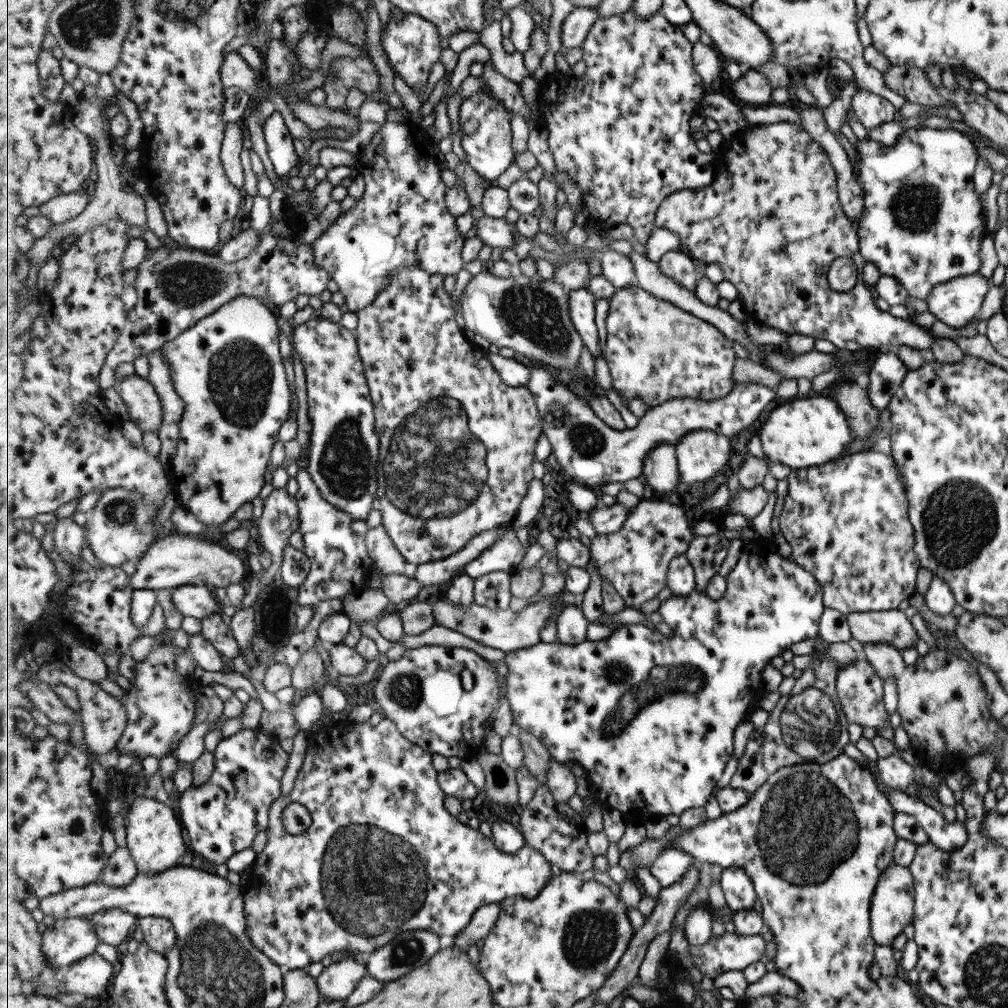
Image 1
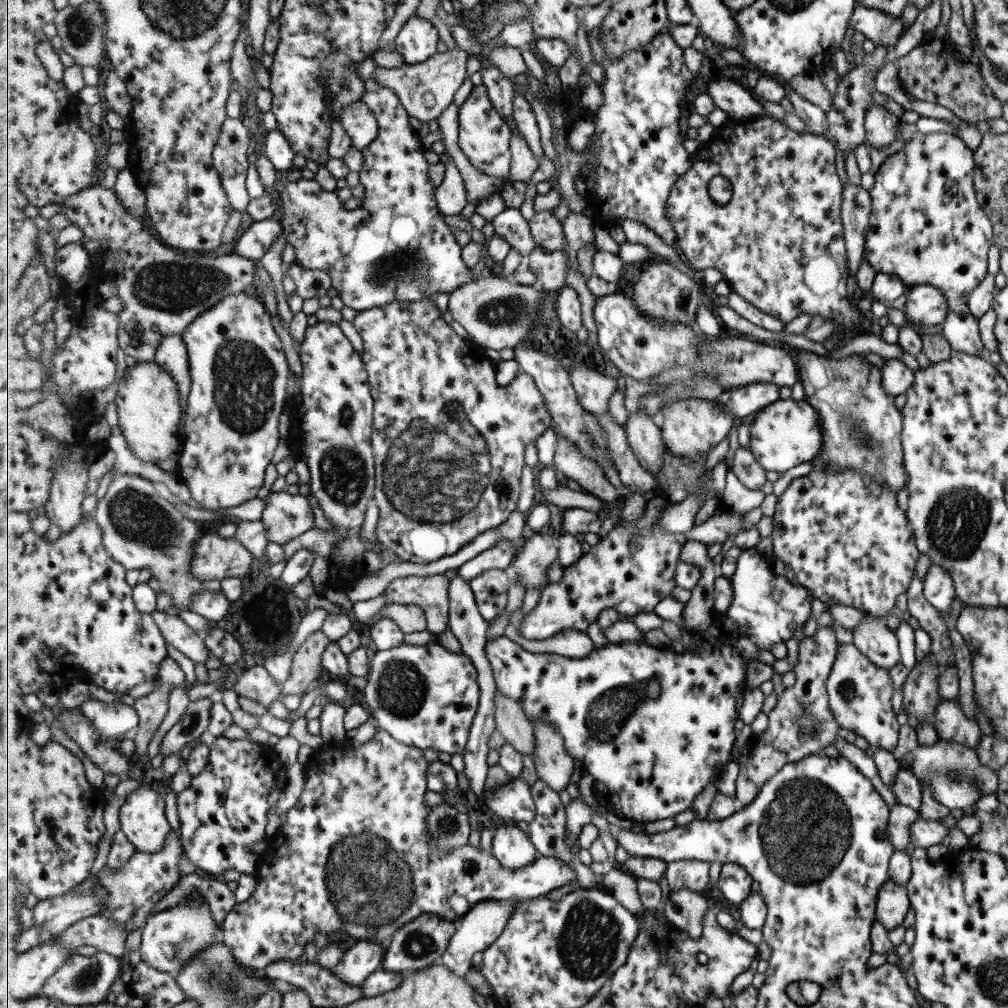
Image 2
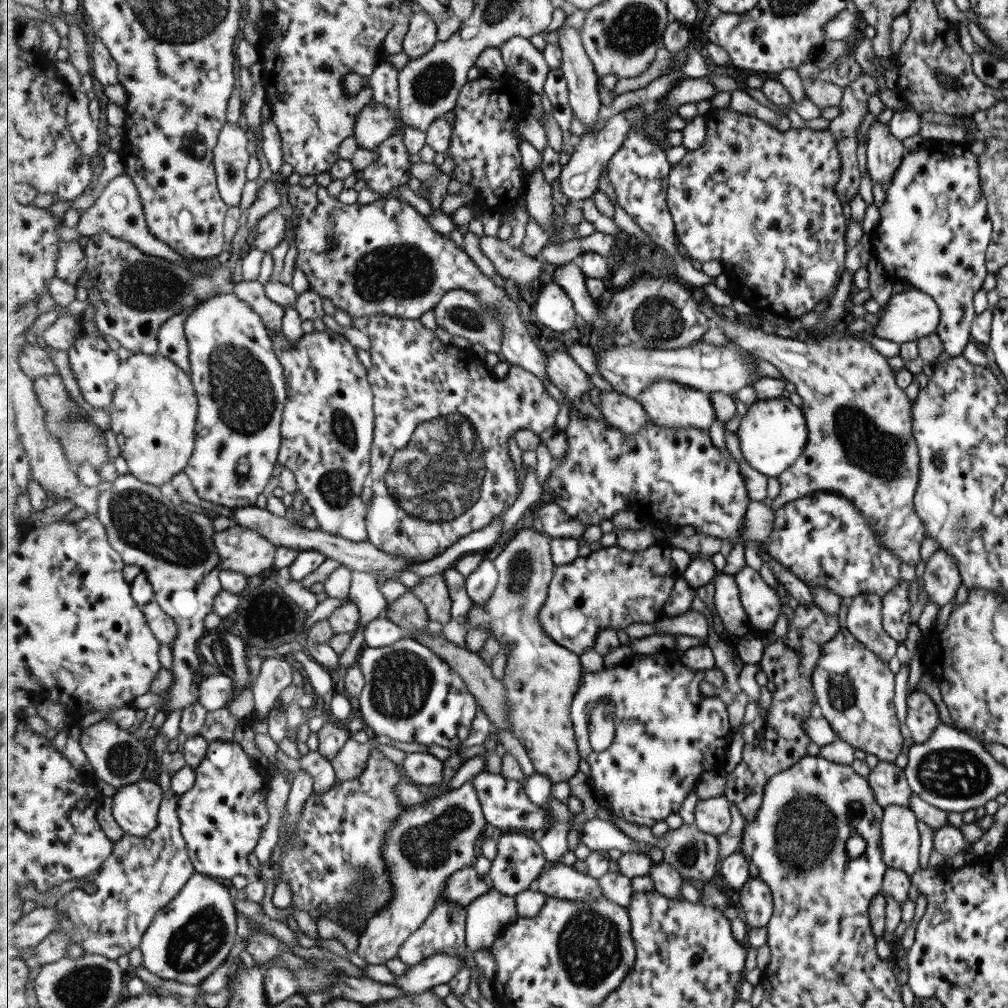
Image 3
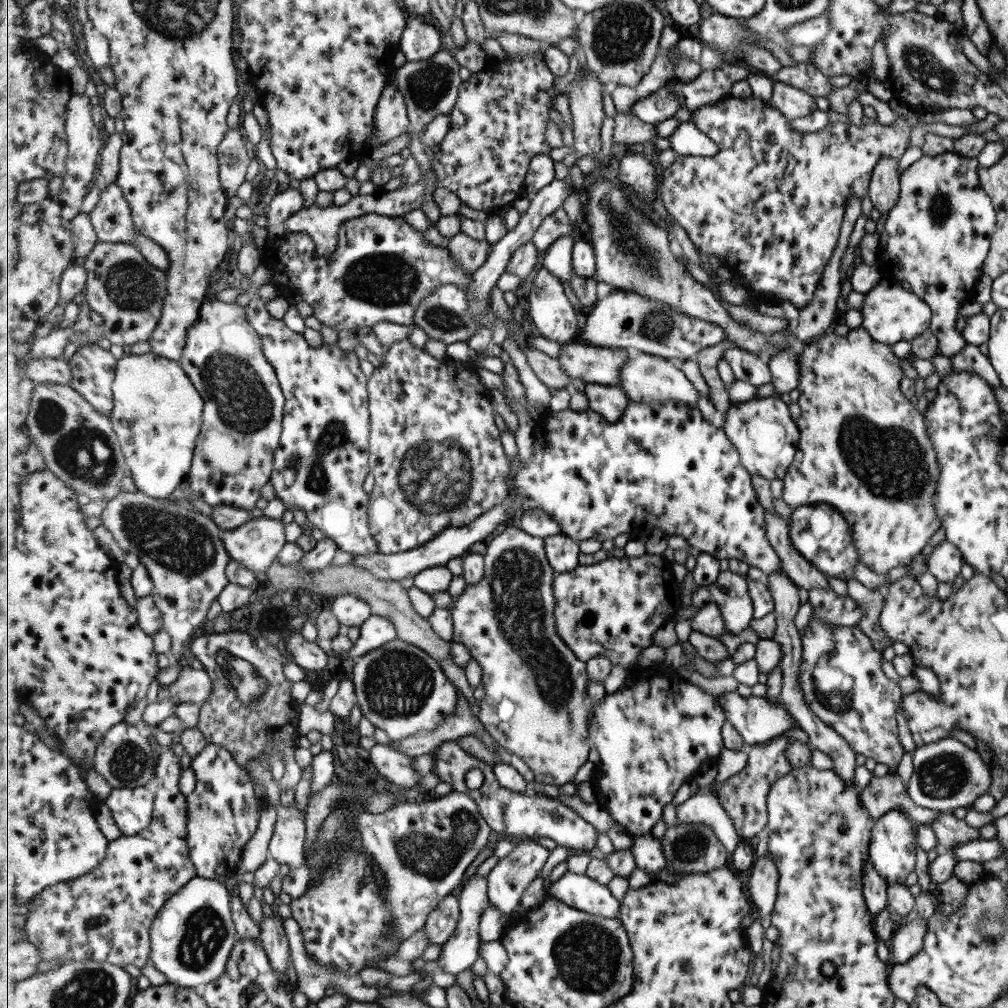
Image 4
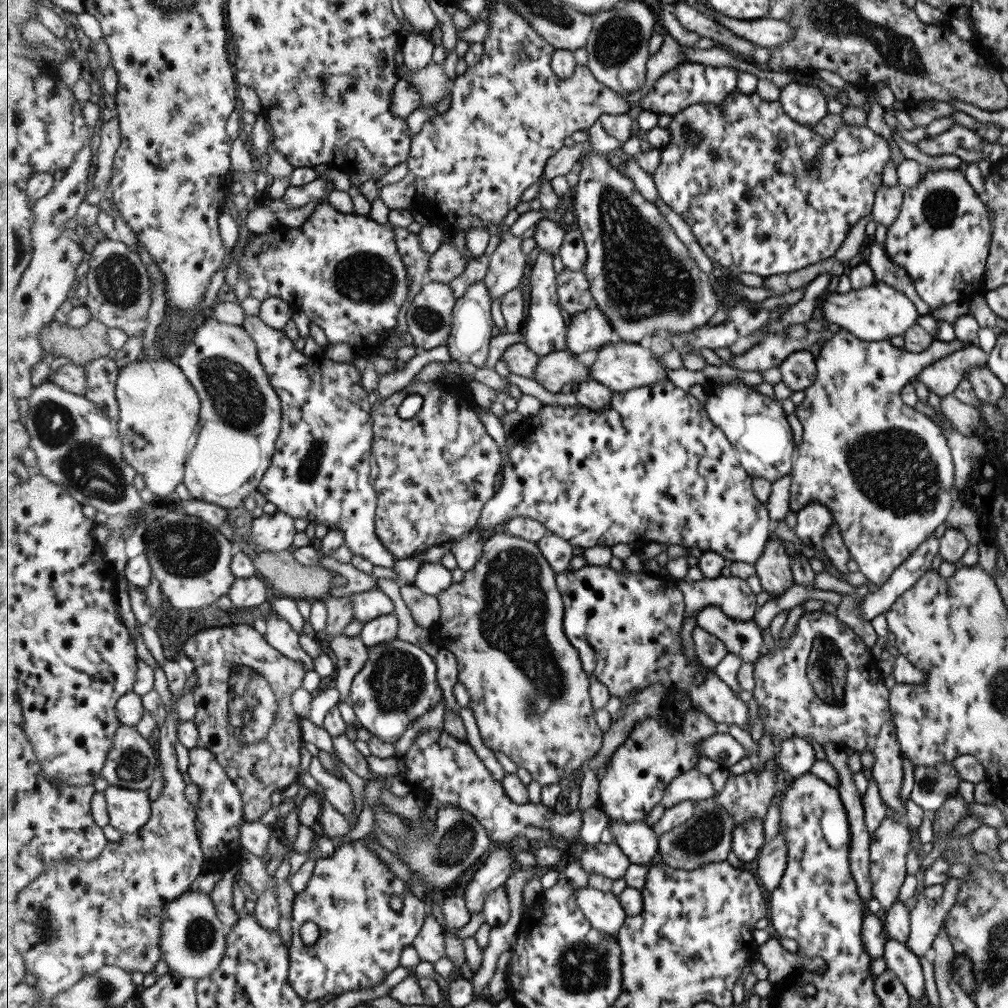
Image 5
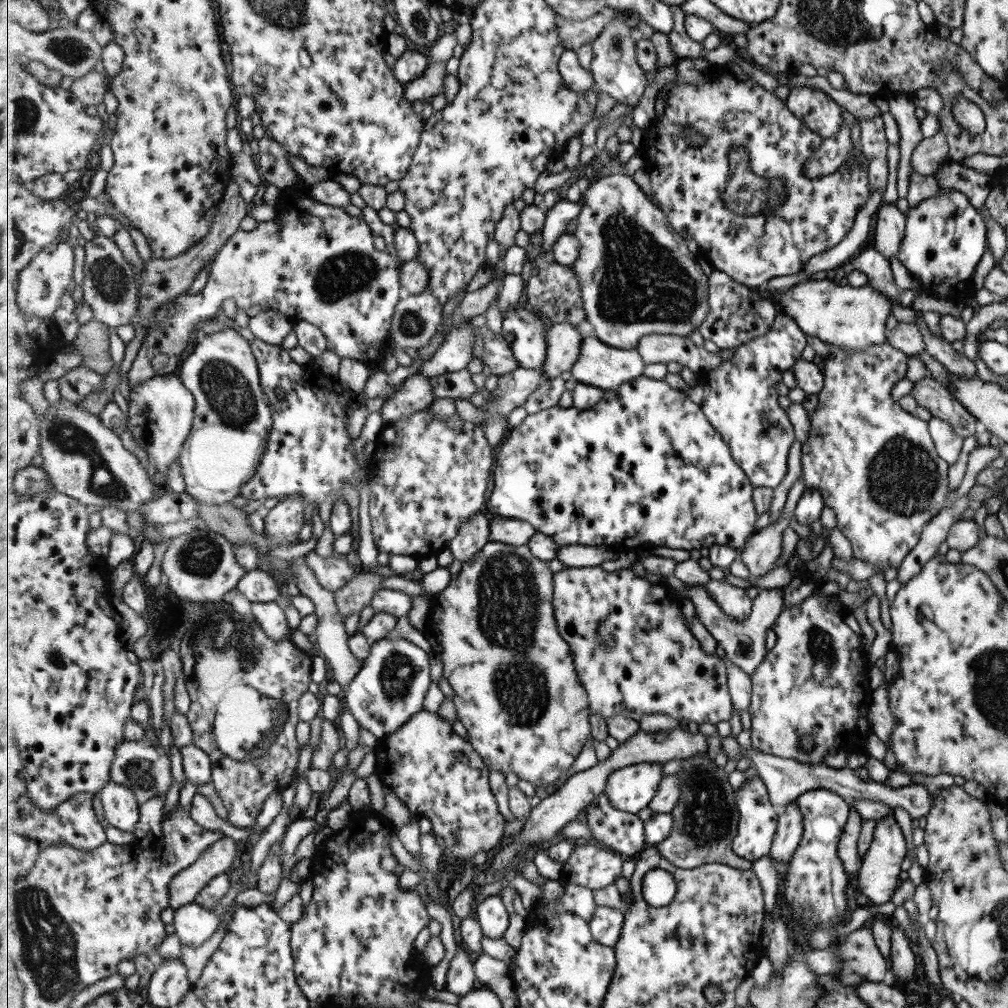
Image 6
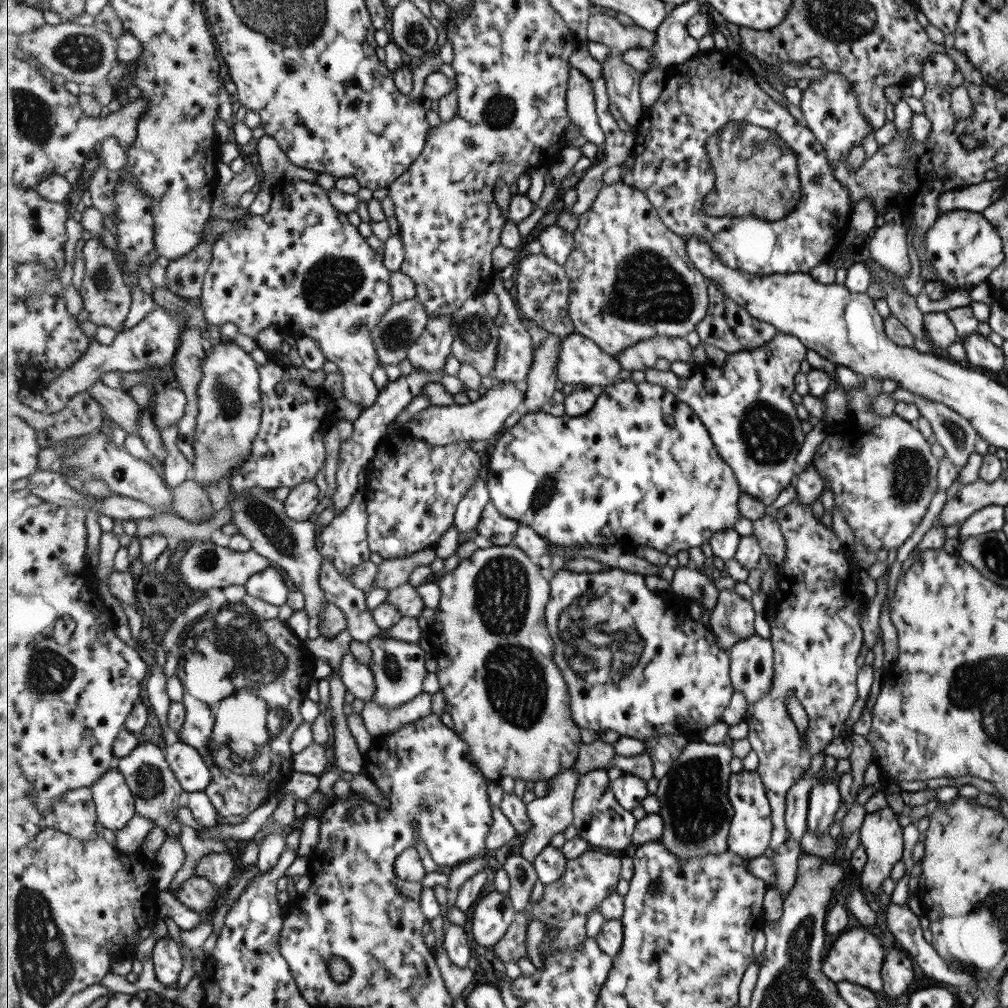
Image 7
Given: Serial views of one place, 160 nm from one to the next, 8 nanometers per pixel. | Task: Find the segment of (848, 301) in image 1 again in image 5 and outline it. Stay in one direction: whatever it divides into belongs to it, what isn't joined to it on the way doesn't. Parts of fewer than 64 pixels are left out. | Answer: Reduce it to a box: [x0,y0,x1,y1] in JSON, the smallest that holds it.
[652,90,889,278]

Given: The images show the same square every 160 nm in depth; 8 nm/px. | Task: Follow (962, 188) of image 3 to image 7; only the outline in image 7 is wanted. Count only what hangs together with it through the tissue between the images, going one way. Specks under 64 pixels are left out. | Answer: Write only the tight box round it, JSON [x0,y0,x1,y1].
[925,210,1003,289]

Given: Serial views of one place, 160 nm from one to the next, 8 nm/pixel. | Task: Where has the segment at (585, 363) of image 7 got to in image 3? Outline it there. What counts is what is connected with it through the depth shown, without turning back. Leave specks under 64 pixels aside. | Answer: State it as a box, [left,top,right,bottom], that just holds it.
[638,379,717,432]

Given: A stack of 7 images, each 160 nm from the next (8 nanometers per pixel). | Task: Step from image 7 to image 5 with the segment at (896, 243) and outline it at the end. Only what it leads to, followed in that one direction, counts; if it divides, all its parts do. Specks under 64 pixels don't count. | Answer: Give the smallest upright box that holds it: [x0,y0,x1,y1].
[869,184,903,228]

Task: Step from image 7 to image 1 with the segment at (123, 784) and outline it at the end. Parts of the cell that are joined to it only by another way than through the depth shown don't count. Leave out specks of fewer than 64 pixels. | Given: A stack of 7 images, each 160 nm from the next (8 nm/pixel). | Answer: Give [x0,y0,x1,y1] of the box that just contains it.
[126,795,187,874]

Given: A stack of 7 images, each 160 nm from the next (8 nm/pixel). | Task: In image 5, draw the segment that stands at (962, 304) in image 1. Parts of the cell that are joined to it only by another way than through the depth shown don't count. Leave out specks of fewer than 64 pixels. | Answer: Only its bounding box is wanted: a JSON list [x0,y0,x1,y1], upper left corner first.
[816,281,919,342]

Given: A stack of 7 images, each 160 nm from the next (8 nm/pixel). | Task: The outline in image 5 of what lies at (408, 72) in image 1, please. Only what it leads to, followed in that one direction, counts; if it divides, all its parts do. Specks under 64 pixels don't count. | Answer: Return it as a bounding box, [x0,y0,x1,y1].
[401,30,435,70]

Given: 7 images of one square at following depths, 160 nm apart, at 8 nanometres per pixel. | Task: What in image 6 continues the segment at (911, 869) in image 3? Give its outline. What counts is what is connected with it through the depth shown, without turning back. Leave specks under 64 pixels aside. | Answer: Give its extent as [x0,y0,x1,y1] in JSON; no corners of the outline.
[856,816,905,905]

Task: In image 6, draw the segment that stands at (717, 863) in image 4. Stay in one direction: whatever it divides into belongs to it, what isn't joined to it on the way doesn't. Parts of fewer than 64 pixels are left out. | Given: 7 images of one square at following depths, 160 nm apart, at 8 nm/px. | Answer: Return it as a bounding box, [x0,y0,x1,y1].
[658,753,753,870]

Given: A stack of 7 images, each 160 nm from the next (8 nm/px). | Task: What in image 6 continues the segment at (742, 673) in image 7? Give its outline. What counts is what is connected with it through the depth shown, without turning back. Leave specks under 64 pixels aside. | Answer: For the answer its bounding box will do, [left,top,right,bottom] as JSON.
[683,584,783,676]

